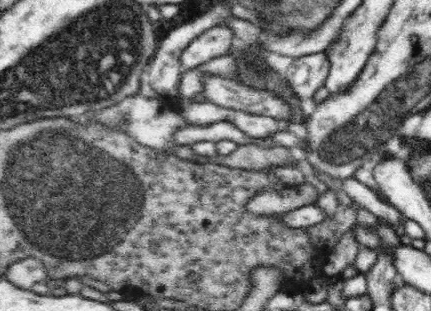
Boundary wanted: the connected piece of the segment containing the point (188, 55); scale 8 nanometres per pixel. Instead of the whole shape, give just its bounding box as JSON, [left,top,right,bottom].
[181,25,233,70]

